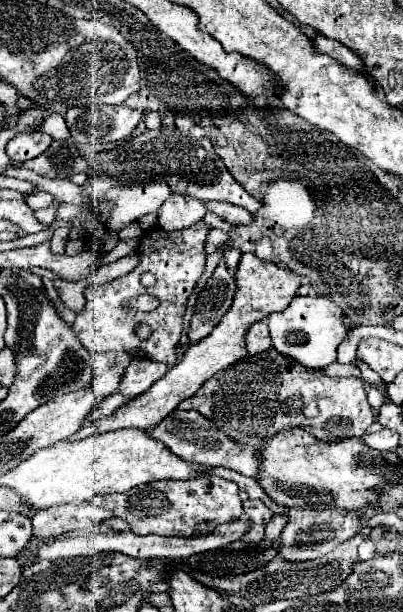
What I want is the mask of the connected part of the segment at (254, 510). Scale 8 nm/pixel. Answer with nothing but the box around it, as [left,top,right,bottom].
[243,500,273,524]

